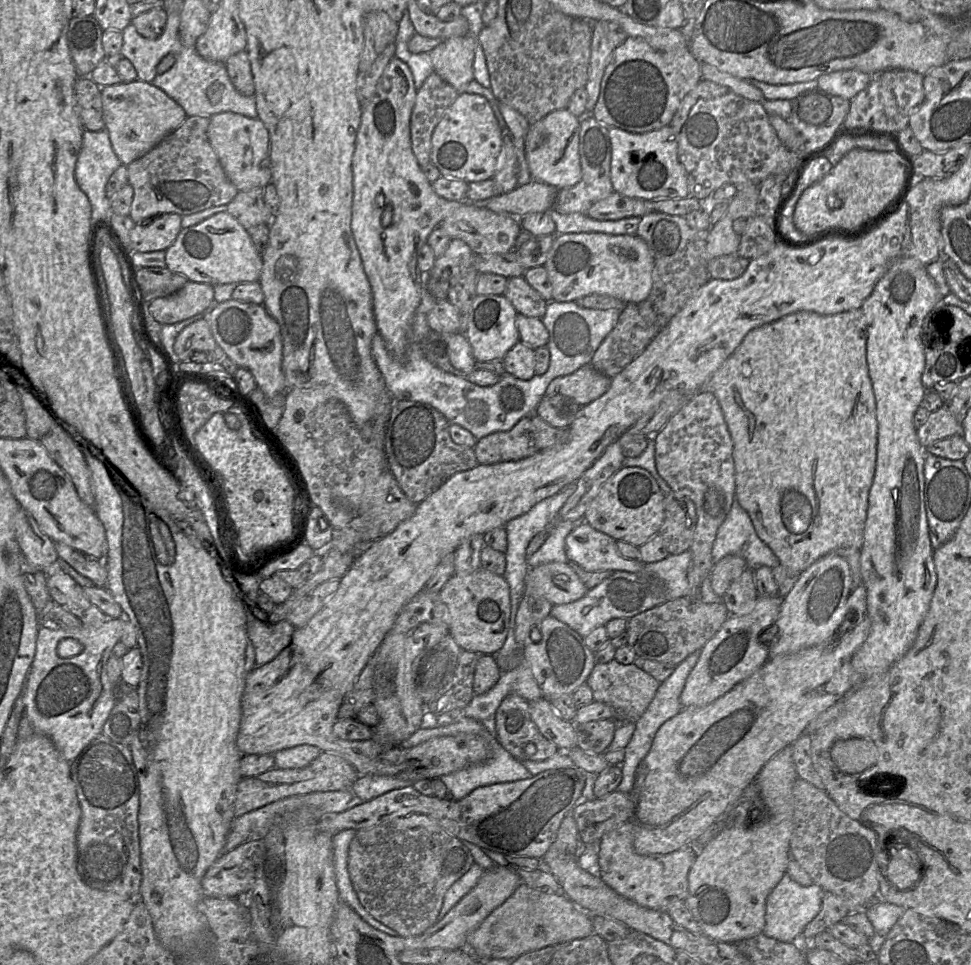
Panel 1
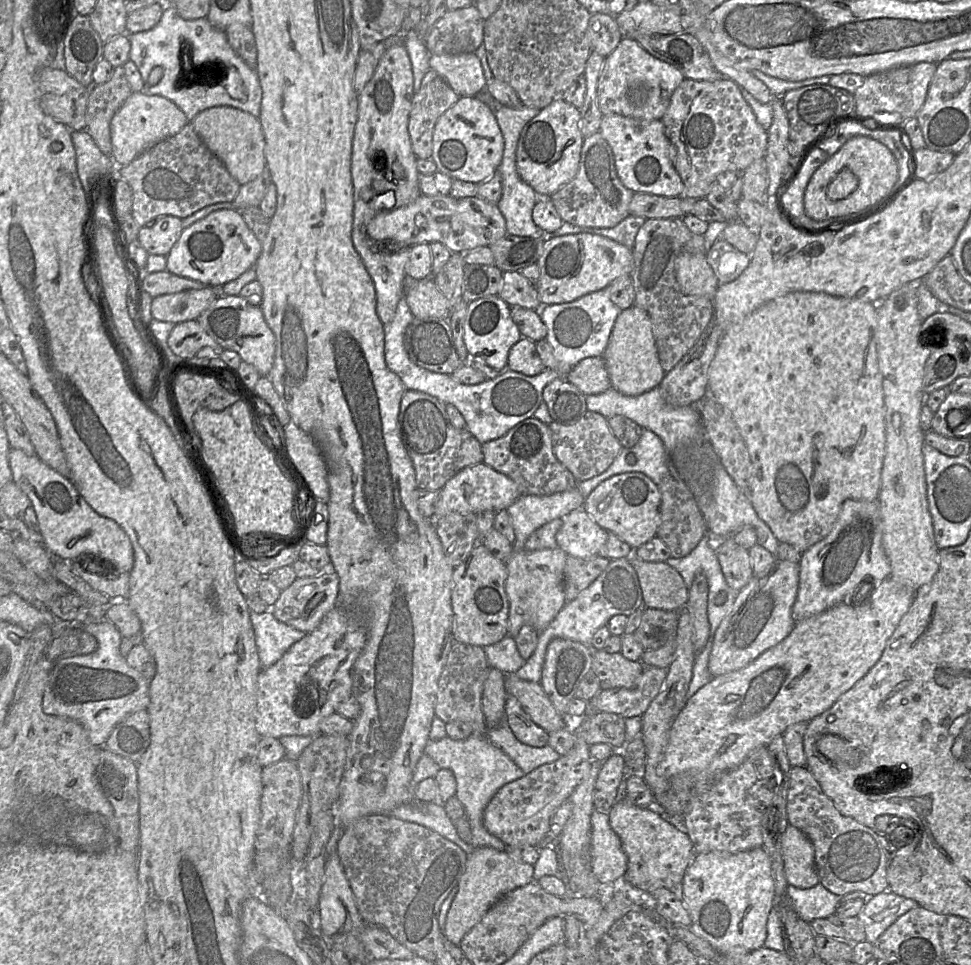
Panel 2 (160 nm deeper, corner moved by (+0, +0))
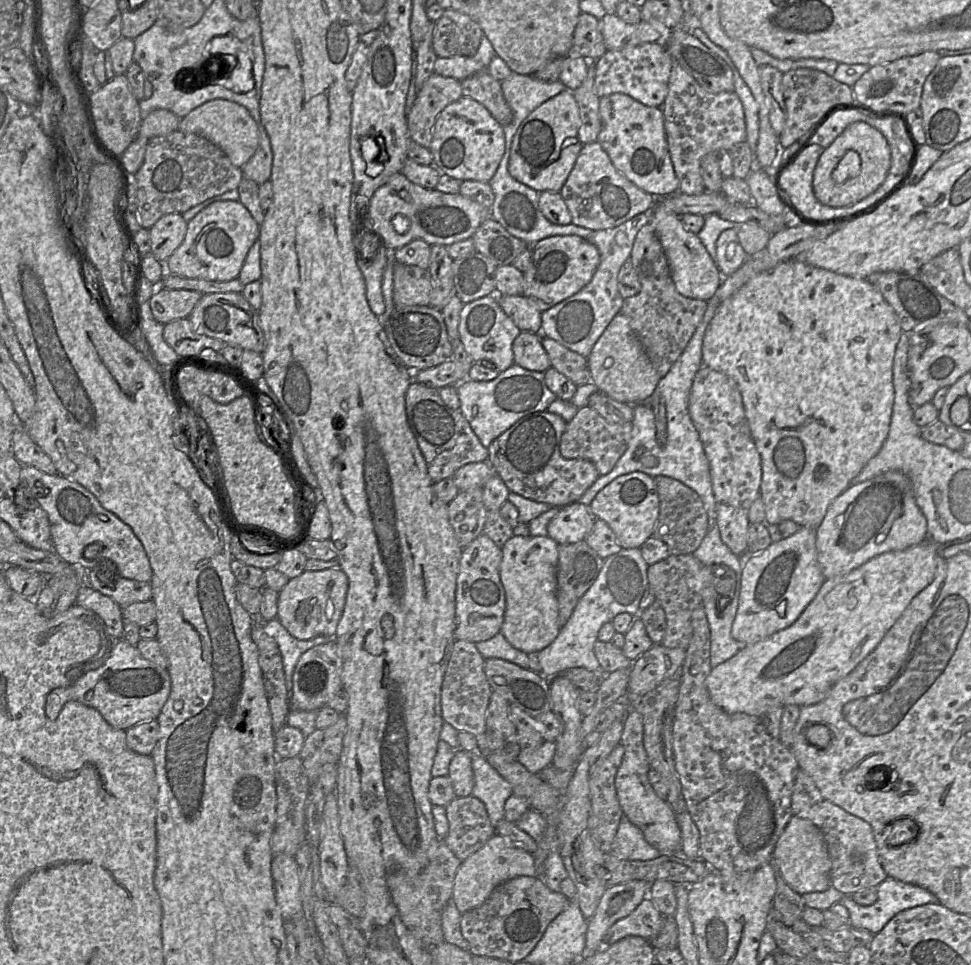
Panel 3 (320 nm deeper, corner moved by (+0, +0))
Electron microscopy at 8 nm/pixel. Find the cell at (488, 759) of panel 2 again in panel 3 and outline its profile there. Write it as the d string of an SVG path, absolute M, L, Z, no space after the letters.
M479 752L471 753L474 785L471 796L479 799L485 806L492 826L504 816L504 805L512 794L511 785L487 762Z

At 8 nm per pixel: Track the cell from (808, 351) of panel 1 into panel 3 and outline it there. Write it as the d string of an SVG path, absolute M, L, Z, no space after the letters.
M797 259L785 260L772 270L755 275L718 306L705 331L702 366L725 373L736 382L741 392L751 436L761 457L760 498L765 507L764 523L779 526L785 520L792 520L801 527L816 529L833 500L851 485L867 462L880 451L888 436L892 418L895 399L893 363L902 333L894 309L868 279L837 274Z

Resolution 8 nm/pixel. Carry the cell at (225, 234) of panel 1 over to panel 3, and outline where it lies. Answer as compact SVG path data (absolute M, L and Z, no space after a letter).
M240 201L213 202L188 222L184 241L167 259L169 269L186 278L219 282L236 279L259 235L260 225Z

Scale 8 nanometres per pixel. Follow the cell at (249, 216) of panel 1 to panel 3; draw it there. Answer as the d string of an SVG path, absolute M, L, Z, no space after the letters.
M261 124L259 126L259 144L254 155L241 167L243 178L255 181L258 185L270 179L273 166L273 153L270 138Z

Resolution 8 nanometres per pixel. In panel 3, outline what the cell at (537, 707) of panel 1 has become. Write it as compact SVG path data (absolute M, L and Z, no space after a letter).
M488 658L484 662L484 672L493 691L502 695L509 704L519 706L532 718L551 710L549 679L541 673L524 669L509 661L499 658Z

